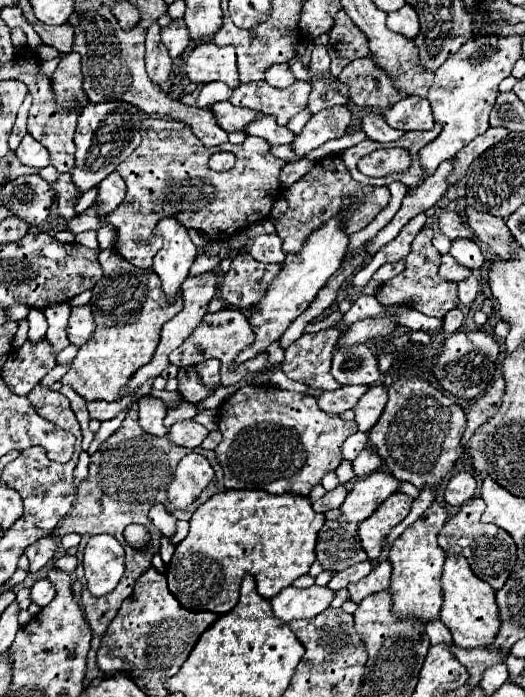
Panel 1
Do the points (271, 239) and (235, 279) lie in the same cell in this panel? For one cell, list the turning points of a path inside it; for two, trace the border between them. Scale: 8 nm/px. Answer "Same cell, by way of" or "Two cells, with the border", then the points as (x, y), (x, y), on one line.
Two cells, with the border (248, 250), (249, 253), (252, 255), (252, 258), (254, 258), (254, 260), (258, 260), (258, 262), (281, 265)

